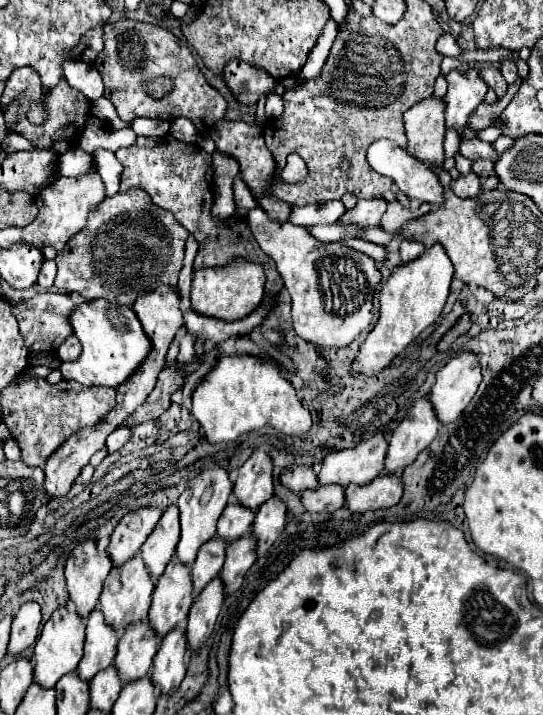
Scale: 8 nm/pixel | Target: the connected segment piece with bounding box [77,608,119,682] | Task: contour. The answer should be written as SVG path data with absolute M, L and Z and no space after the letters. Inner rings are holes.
M95 608L87 618L87 640L85 640L85 654L81 664L77 666L81 680L91 680L99 670L113 664L113 656L117 652L119 634L115 628L105 624L105 616L101 610Z

